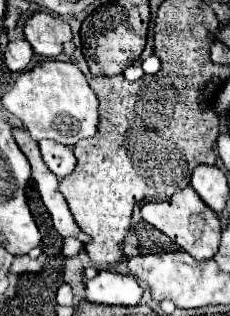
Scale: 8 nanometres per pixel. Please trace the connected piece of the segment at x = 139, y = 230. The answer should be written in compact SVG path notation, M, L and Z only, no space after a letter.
M138 221L134 229L136 229L136 235L138 235L138 243L140 243L140 253L142 255L160 253L160 251L178 251L178 245L172 243L158 229L154 229L150 223Z

